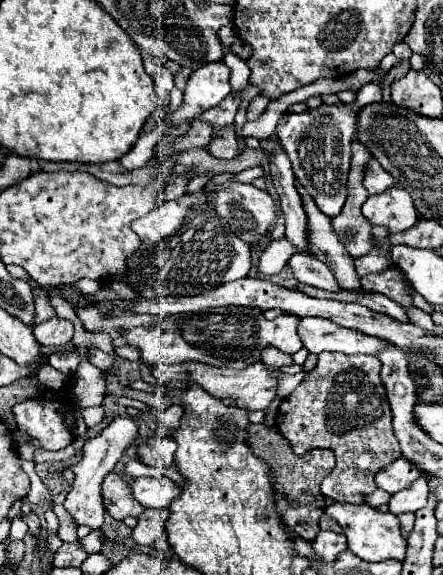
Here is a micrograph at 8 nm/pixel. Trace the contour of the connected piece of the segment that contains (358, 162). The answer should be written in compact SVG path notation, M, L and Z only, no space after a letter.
M357 140L353 142L353 158L351 158L351 172L347 182L347 202L337 218L333 218L333 230L339 238L339 242L345 246L347 254L351 258L359 258L367 254L371 246L371 226L365 222L365 216L361 214L361 206L365 198L369 196L363 182L361 182L361 170L365 168L365 162L369 162L371 154L365 150Z

